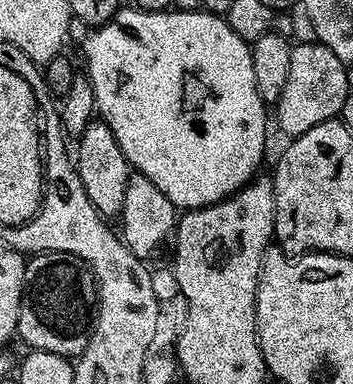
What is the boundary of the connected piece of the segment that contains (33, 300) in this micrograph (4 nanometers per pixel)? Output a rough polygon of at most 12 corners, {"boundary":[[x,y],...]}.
{"boundary":[[83,259],[27,262],[16,332],[73,360],[88,345],[96,278]]}

